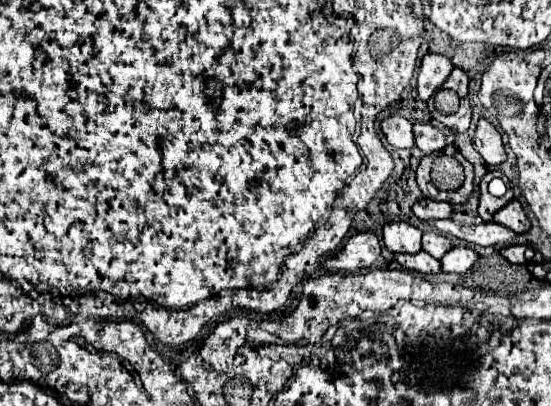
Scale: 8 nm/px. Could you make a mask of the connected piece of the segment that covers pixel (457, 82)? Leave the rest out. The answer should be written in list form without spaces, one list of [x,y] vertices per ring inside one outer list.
[[[454,67],[454,71],[450,73],[450,79],[446,79],[444,87],[456,91],[458,97],[466,97],[466,89],[468,89],[468,77],[466,77],[466,73],[460,67]]]

